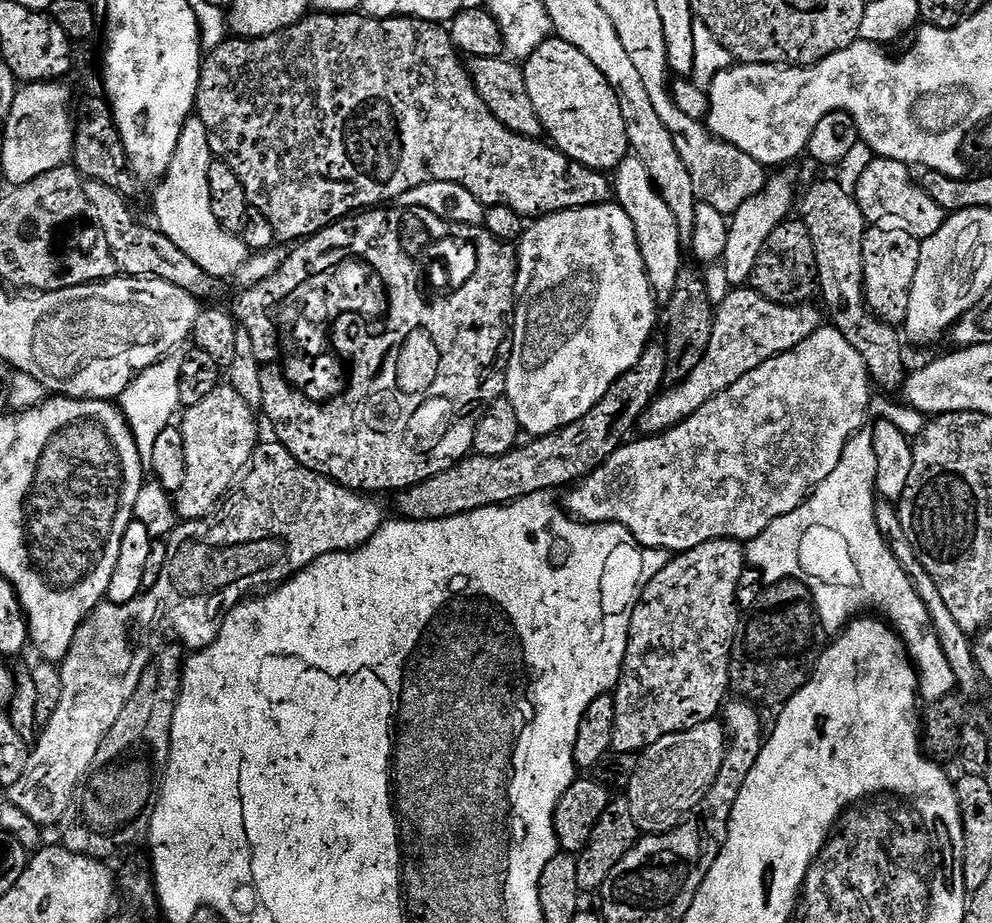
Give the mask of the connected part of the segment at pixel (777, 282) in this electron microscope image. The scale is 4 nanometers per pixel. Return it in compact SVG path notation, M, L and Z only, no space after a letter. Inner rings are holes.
M792 222L779 224L770 234L763 252L756 259L750 277L751 287L761 296L776 304L789 306L804 306L808 299L818 292L814 246L811 237L802 226L792 225Z

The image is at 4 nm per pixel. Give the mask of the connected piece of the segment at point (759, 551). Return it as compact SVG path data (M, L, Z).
M860 429L841 450L834 462L834 471L819 483L807 500L797 510L775 519L762 534L747 543L745 559L760 572L761 587L776 585L782 580L798 580L804 584L812 594L819 627L831 634L844 630L849 621L865 611L868 596L878 607L889 608L898 619L912 620L902 636L918 658L923 699L925 696L928 702L940 700L953 695L954 672L933 632L927 607L921 603L916 585L904 575L902 566L878 530L877 468L872 431Z

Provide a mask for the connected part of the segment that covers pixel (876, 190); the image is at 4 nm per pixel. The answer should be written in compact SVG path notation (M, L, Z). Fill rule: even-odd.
M875 157L859 176L854 189L854 197L869 225L877 225L878 218L890 217L897 225L923 242L940 230L948 213L934 200L930 199L924 189L910 180L909 165L897 160Z

